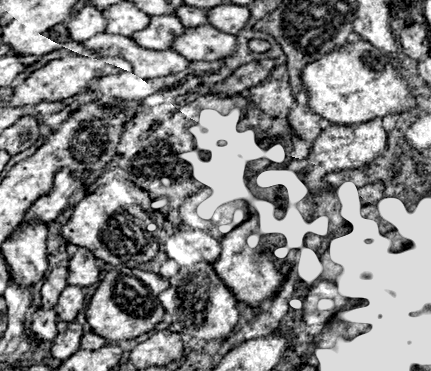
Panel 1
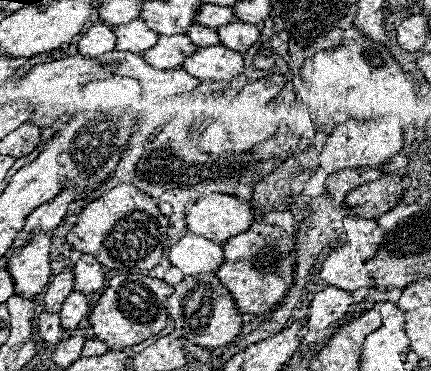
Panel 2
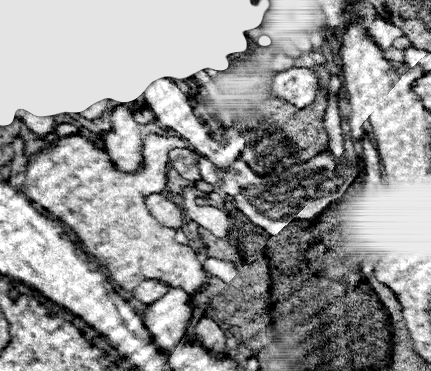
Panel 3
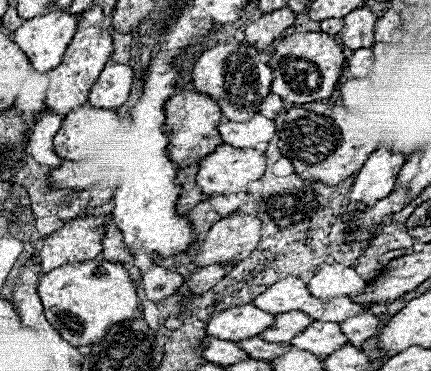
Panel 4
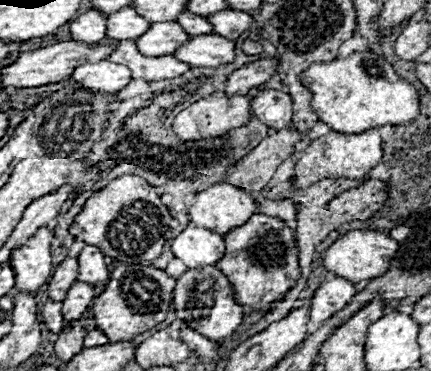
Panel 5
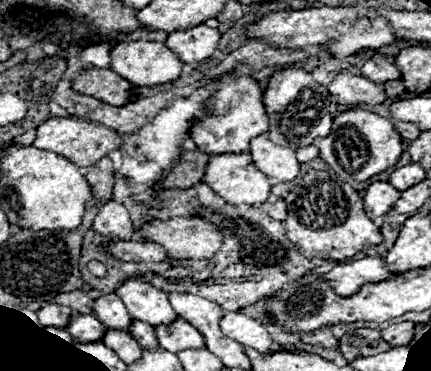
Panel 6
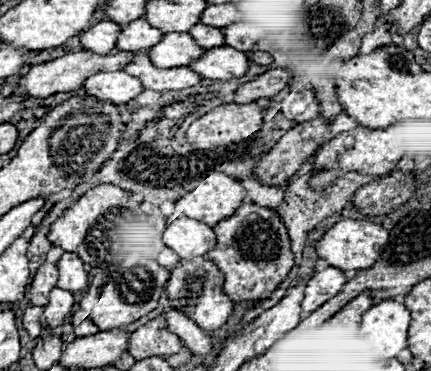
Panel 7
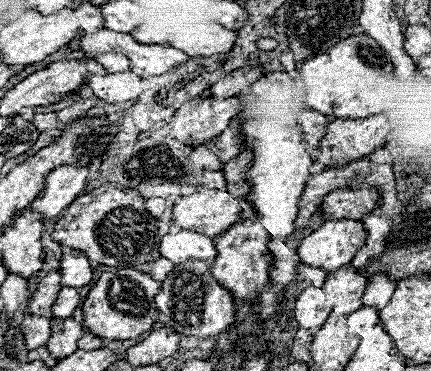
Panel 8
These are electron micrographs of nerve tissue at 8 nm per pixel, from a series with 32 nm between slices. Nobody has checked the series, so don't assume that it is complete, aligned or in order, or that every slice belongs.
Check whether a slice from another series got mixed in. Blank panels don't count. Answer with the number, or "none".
3

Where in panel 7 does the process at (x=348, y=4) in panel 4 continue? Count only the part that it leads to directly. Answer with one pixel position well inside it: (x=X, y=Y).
(x=99, y=351)

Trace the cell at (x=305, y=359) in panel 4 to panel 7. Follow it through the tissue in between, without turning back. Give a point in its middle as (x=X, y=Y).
(x=184, y=12)

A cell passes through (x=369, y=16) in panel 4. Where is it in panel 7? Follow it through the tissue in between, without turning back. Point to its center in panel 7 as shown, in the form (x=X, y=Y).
(x=49, y=352)

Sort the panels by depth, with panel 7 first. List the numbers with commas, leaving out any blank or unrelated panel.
7, 5, 2, 1, 6, 8, 4

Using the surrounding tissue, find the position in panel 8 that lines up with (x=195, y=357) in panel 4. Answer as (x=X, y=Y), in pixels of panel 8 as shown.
(x=247, y=8)

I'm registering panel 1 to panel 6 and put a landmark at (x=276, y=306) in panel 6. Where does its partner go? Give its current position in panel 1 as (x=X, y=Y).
(x=112, y=122)

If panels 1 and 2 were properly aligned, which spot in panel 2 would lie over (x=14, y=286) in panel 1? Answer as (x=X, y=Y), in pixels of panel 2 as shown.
(x=17, y=291)

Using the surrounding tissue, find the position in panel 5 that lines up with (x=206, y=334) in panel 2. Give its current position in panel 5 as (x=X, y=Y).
(x=208, y=324)

